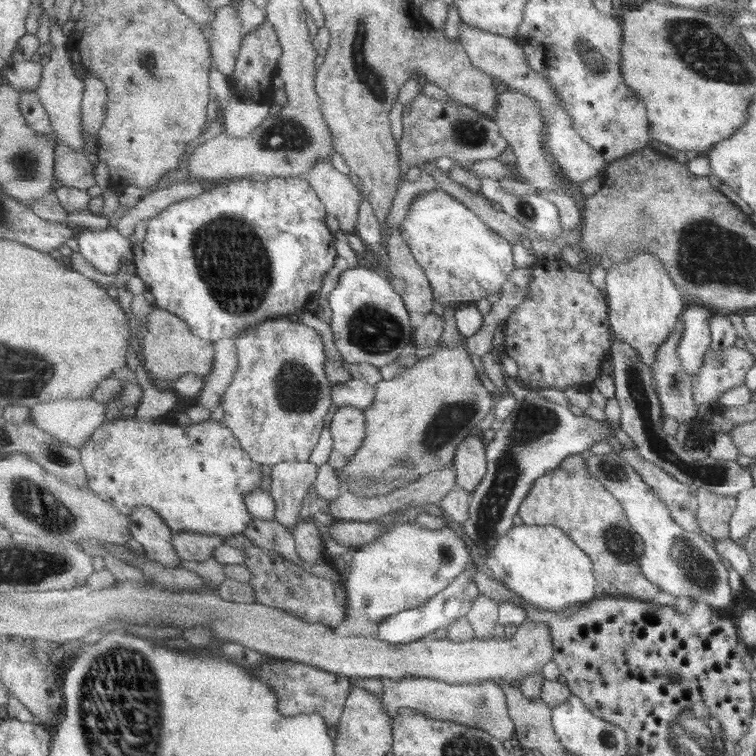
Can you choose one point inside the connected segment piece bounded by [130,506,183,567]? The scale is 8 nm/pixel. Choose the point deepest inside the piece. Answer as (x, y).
(148, 528)

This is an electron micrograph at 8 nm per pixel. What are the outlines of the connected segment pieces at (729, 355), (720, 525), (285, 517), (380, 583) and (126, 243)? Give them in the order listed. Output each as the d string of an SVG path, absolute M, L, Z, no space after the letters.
M731 345L723 349L708 347L701 362L699 371L690 379L696 409L699 404L717 402L717 397L731 387L743 386L745 374L755 358L745 349Z
M699 487L697 496L699 504L695 519L700 530L714 540L728 538L728 523L735 509L736 498L709 495Z
M282 462L271 468L271 486L268 493L274 499L276 520L287 528L299 523L303 498L312 492L320 466L309 462Z
M415 521L392 524L383 536L354 550L351 568L344 575L342 586L348 592L347 606L362 610L379 626L393 615L424 605L429 599L447 589L460 574L467 571L468 565L472 562L468 545L469 542L465 536L459 536L449 527L444 530L428 530Z
M113 224L104 230L80 229L77 239L80 254L100 273L116 275L122 261L134 259L133 245Z

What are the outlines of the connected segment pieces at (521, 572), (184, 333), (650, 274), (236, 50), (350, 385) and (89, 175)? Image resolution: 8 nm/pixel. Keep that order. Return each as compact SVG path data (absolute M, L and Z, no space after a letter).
M513 525L507 534L497 537L486 555L486 565L493 573L492 578L539 609L561 612L565 607L590 601L595 594L592 563L555 526Z
M159 306L152 307L147 319L147 332L140 336L143 348L143 368L149 370L156 382L165 386L172 386L173 382L187 373L200 374L204 378L212 372L216 362L216 348L214 343L196 334L185 319Z
M639 249L623 263L612 263L604 280L610 334L629 343L639 359L651 368L657 347L667 339L683 310L683 294L673 285L659 258L645 249Z
M233 5L223 6L218 10L217 19L212 23L211 32L207 33L214 67L231 76L236 68L245 32Z
M352 378L349 382L333 383L332 397L336 410L343 406L366 409L376 398L376 386L364 380Z
M61 142L56 148L56 178L62 186L87 190L95 186L93 155L76 152Z

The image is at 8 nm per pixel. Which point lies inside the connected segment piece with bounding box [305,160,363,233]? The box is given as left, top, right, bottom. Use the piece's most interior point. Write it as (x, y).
(340, 192)

